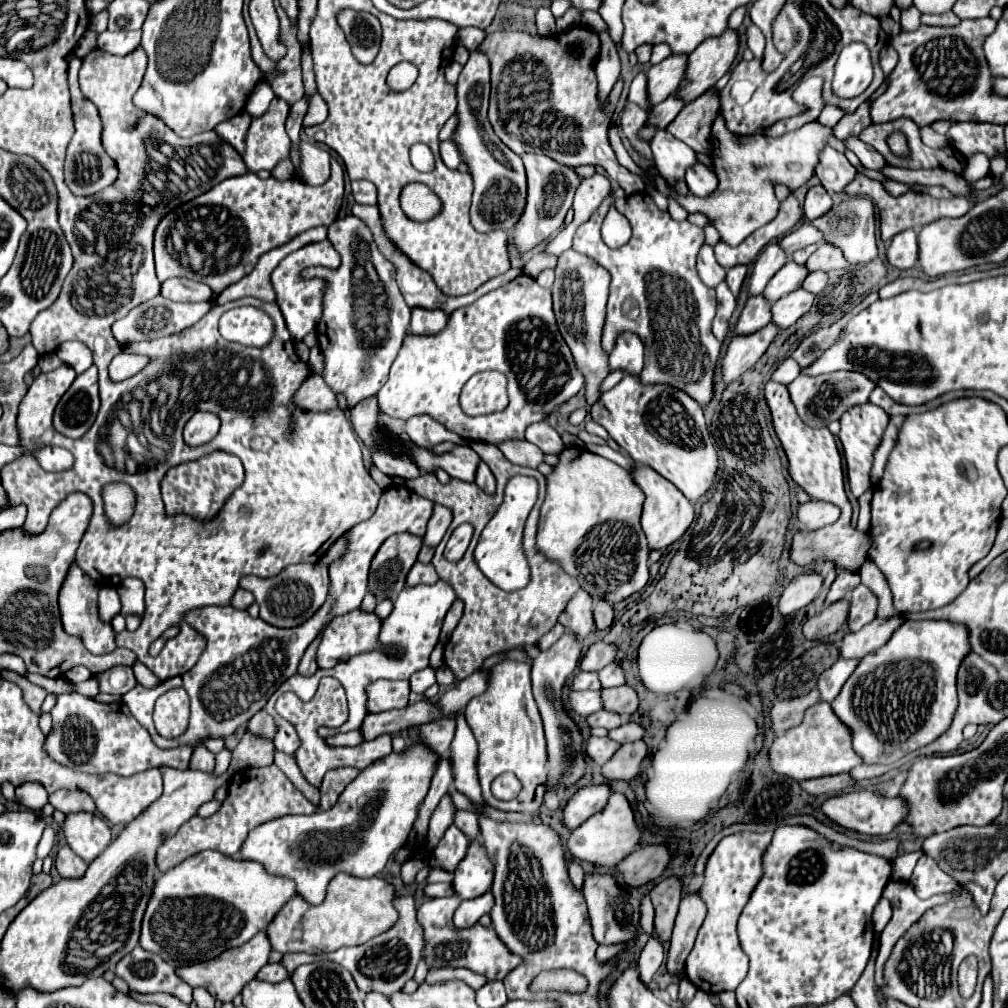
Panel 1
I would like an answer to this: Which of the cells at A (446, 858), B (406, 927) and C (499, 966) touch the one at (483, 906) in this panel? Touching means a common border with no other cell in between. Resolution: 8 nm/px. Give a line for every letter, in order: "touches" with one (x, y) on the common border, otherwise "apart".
A: apart
B: apart
C: touches (455, 924)

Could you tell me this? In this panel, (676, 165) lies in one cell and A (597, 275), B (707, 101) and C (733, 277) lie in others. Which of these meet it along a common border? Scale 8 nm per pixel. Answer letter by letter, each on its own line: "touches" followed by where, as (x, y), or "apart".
A: apart
B: touches (680, 140)
C: apart

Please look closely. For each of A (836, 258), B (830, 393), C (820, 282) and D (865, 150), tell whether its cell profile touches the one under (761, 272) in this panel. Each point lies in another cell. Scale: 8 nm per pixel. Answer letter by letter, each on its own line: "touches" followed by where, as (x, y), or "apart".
A: apart
B: apart
C: apart
D: apart

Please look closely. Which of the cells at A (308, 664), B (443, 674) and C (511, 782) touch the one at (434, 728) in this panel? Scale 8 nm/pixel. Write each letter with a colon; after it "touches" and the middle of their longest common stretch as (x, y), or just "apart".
A: apart
B: apart
C: apart

